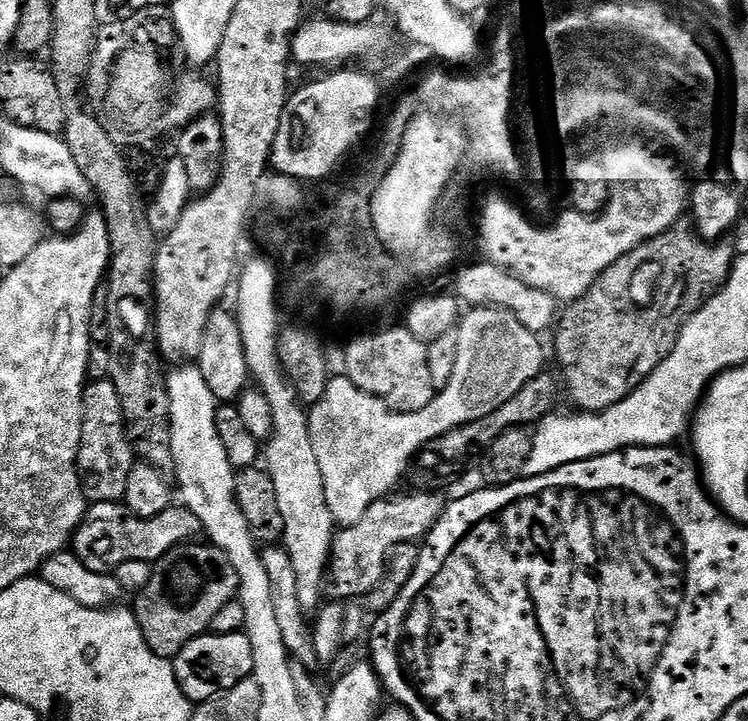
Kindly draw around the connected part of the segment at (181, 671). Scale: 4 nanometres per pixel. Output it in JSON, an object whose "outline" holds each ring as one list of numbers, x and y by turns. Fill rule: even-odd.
{"outline":[[243,631,205,634,194,638,174,658,176,680,180,689,193,702,209,700,219,692,238,686,238,682,252,676,254,654,250,654,250,638]]}

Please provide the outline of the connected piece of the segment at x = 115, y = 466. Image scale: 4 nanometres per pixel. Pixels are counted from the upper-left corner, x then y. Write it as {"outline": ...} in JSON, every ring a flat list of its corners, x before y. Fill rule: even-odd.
{"outline":[[110,379,93,380,84,388,84,421,82,442,78,450,76,468,80,471,80,485,85,497,97,504,115,504,123,501,126,481,134,463,132,441,124,427,122,402]]}

